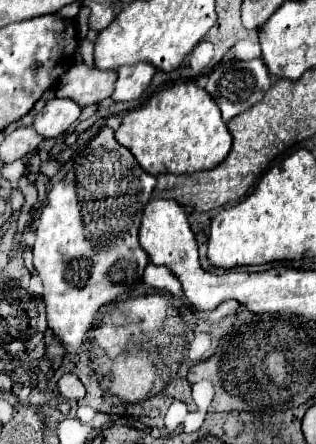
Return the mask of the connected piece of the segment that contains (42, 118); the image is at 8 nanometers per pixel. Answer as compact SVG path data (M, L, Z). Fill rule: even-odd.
M54 98L44 106L42 112L36 114L32 126L38 128L38 134L42 134L44 138L56 138L78 120L80 112L82 106L78 102Z

